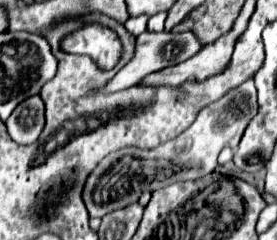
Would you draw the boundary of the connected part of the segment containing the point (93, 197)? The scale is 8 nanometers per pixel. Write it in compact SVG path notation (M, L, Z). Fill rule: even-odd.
M247 80L235 90L231 90L219 102L213 102L205 110L201 110L197 120L177 138L153 150L123 148L119 152L109 154L91 172L83 188L83 200L89 210L89 216L103 218L109 212L129 206L131 202L137 202L143 192L153 192L165 188L167 184L179 180L195 180L213 172L217 168L219 152L225 146L237 148L244 130L255 114L257 114L257 90L253 86L253 80Z

